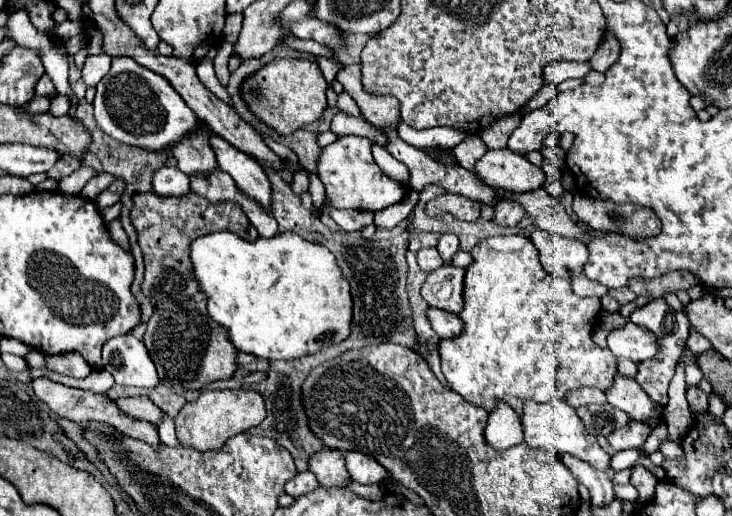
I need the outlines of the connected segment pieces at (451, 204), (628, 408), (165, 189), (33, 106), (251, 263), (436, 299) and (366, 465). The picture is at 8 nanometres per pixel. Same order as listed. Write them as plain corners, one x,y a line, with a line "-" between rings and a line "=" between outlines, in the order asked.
442,195
434,203
428,203
428,215
430,211
452,211
456,219
462,221
476,221
480,217
480,203
474,199
466,199
462,195
=
620,373
614,377
614,385
608,387
604,393
610,405
626,411
628,417
634,421
646,423
648,419
660,417
664,411
664,407
654,403
634,379
624,377
=
164,165
152,173
152,189
162,197
178,197
190,193
186,173
178,171
176,165
=
36,96
26,107
26,111
30,115
47,112
50,107
50,100
47,97
=
210,233
192,243
192,265
202,291
208,295
208,311
222,327
230,331
236,349
252,353
266,361
300,359
318,353
330,345
342,343
350,335
352,297
350,283
342,275
336,257
322,245
310,243
296,233
256,241
238,239
234,233
=
444,265
430,271
420,289
424,301
430,307
460,313
464,307
464,275
466,269
454,265
=
348,451
344,455
346,459
346,469
350,473
350,477
358,483
382,483
382,479
388,475
384,471
384,467
372,459
370,455
364,455
364,453
356,453
356,451

